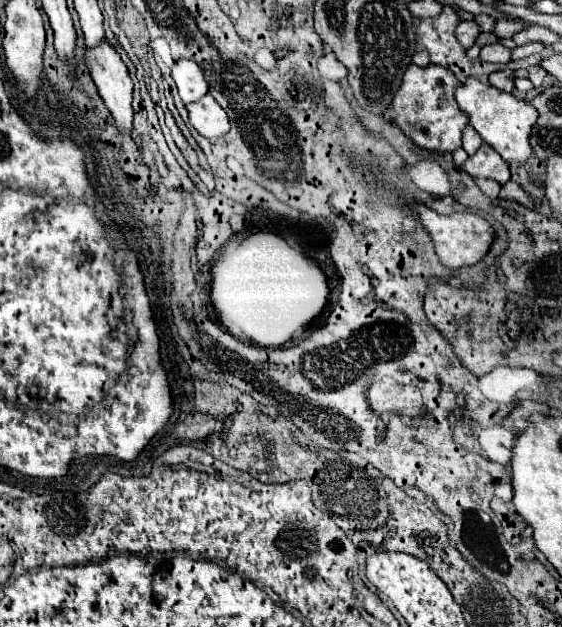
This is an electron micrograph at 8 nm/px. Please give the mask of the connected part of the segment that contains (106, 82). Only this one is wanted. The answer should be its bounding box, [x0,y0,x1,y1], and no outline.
[86,42,134,132]

